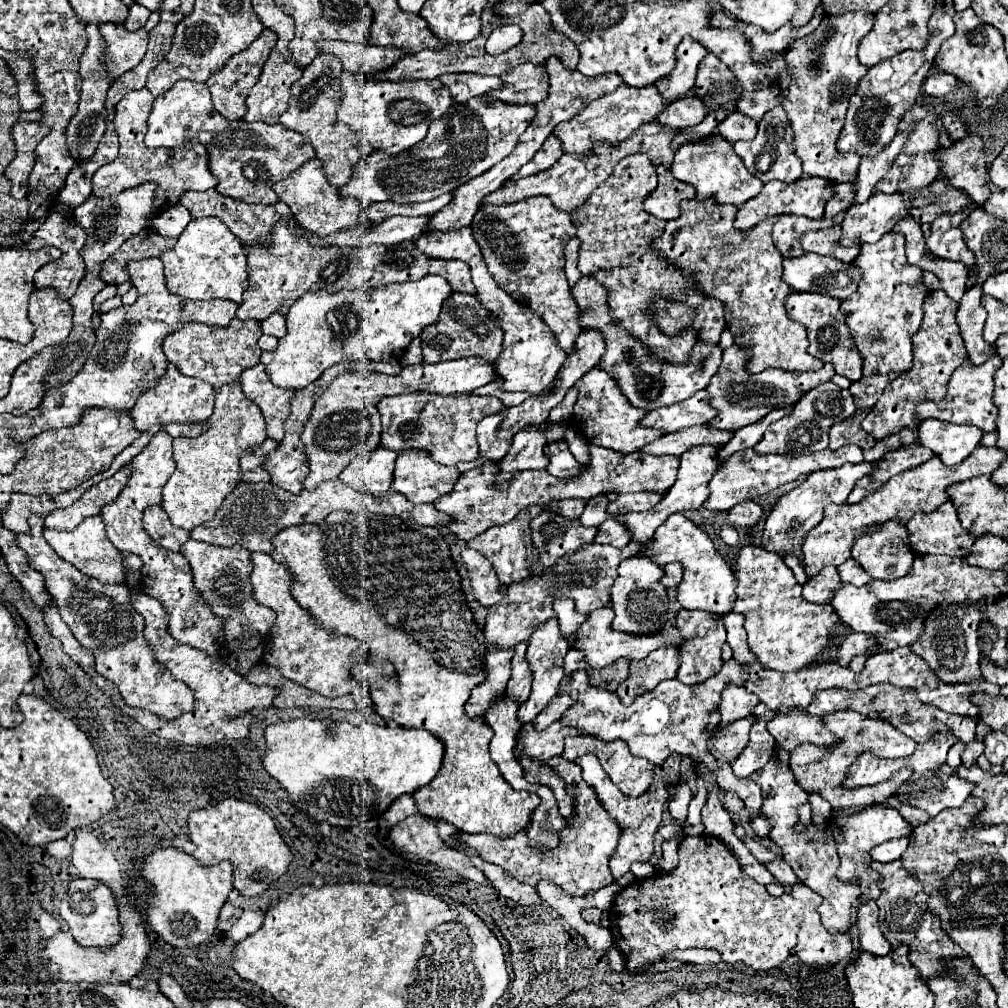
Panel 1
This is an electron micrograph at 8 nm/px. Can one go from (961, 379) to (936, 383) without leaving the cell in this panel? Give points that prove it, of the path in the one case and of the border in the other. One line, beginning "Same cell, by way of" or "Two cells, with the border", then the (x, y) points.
Two cells, with the border (921, 421), (917, 417), (916, 406), (926, 400), (941, 402), (946, 397), (952, 374), (958, 366), (961, 366), (968, 359)

